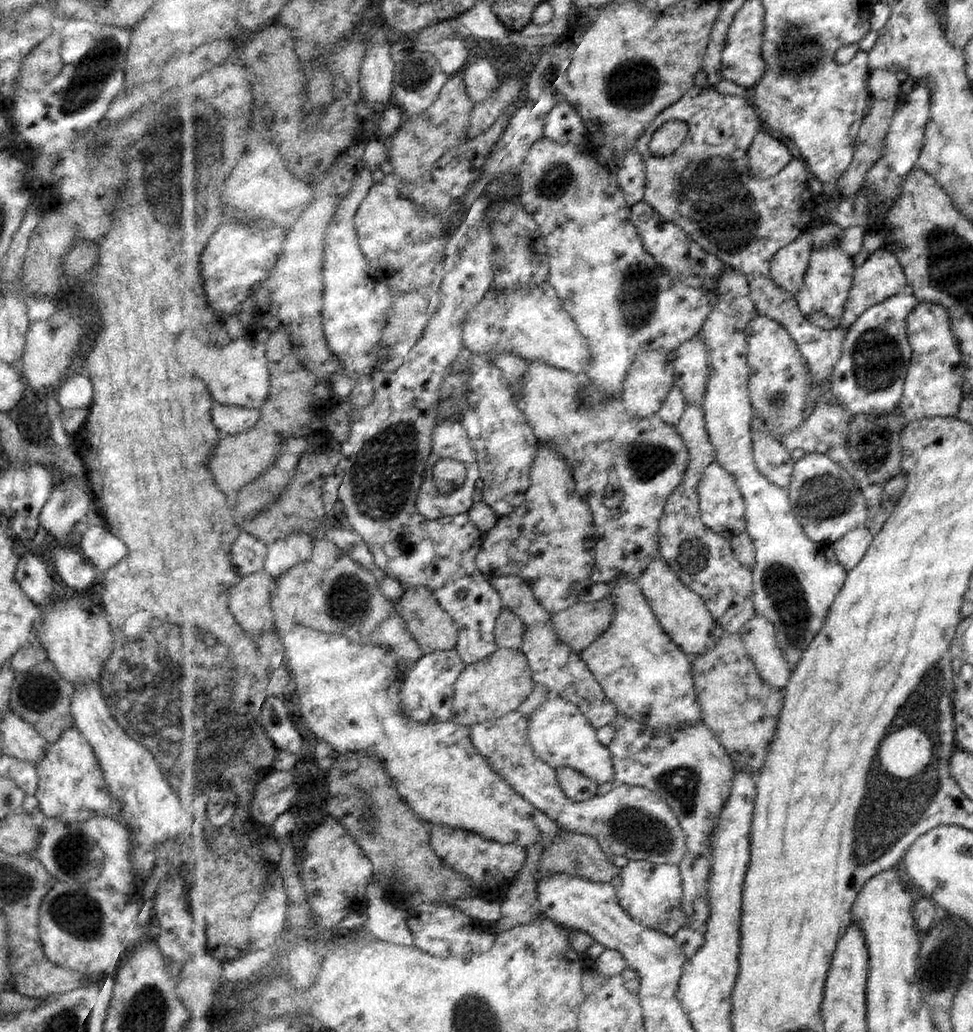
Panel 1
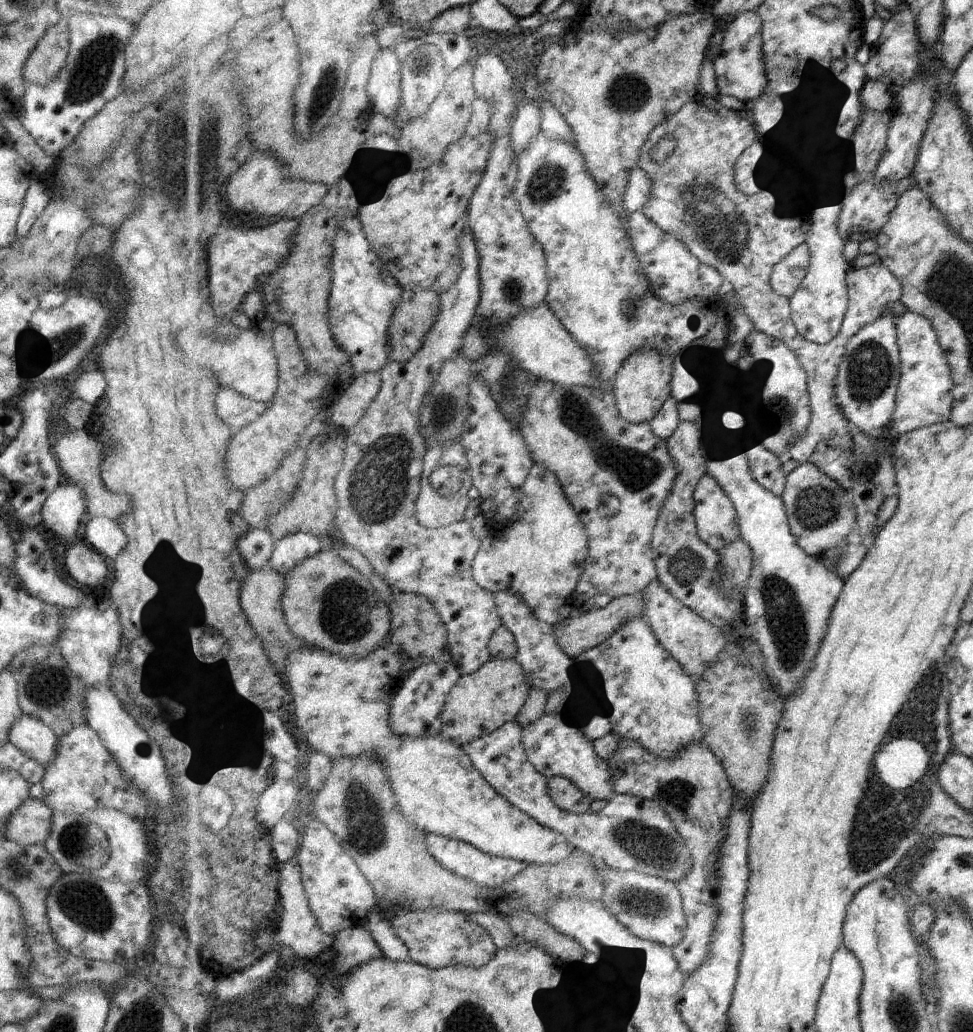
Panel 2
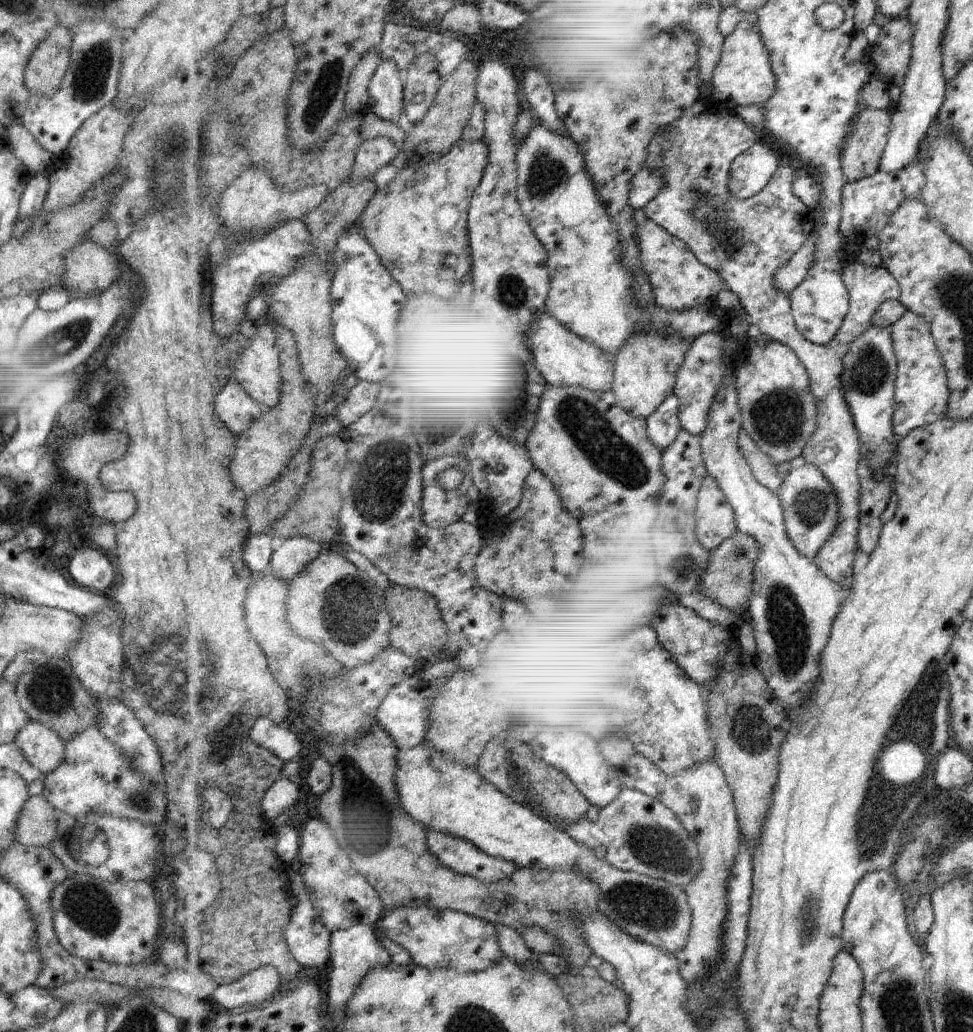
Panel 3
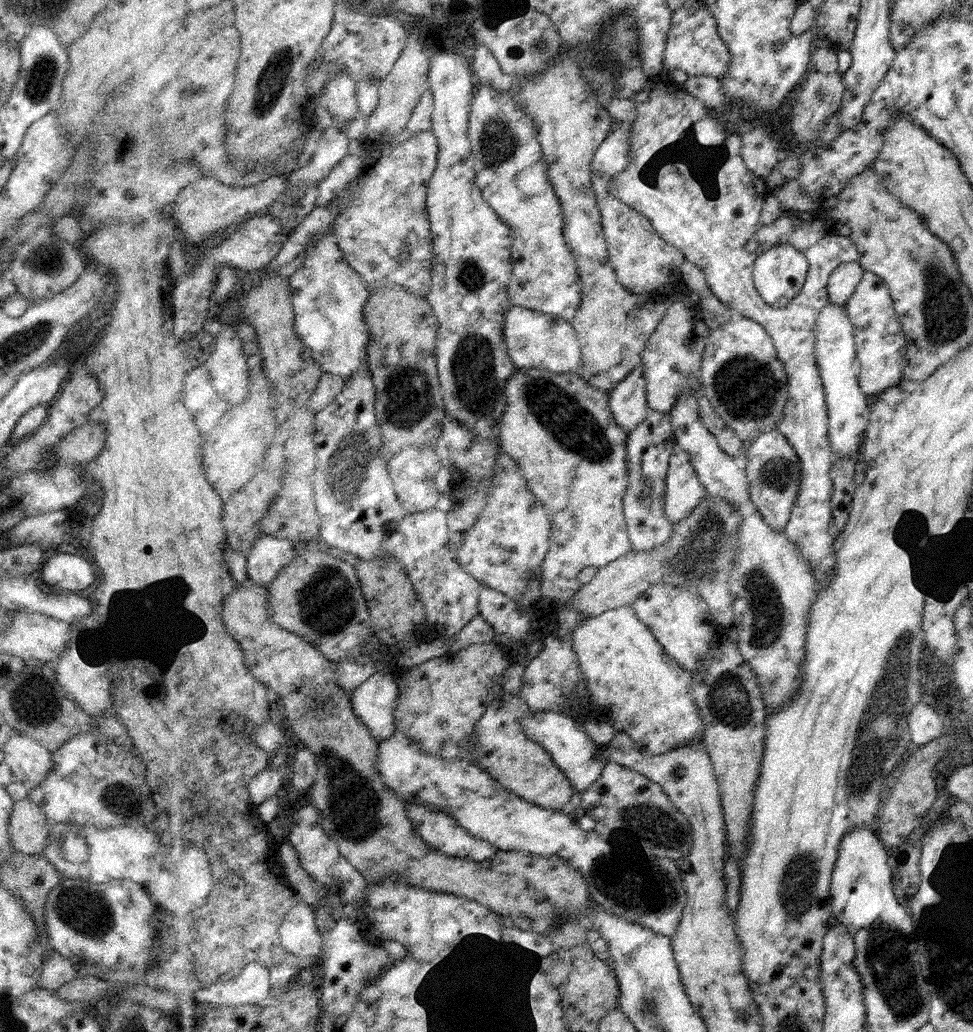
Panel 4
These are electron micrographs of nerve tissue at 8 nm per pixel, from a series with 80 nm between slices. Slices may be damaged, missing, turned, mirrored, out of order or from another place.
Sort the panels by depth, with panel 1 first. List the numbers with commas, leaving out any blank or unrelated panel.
1, 2, 3, 4

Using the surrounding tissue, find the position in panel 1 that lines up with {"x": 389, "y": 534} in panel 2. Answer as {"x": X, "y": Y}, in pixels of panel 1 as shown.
{"x": 394, "y": 523}

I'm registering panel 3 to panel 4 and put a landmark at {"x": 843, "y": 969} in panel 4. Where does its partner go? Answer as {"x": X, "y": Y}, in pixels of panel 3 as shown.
{"x": 851, "y": 1003}

